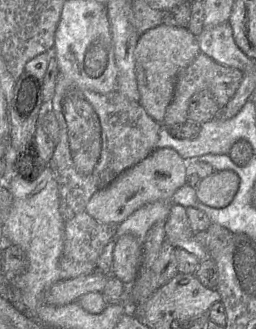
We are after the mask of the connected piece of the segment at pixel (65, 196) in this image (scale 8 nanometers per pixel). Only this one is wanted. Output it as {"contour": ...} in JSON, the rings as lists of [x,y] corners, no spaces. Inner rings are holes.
{"contour":[[[62,73],[57,76],[51,109],[59,123],[59,140],[48,165],[58,183],[60,212],[66,222],[85,211],[94,193],[108,186],[122,172],[145,159],[157,148],[161,123],[153,120],[139,102],[128,99],[117,89],[106,94],[96,93],[78,86]]]}

